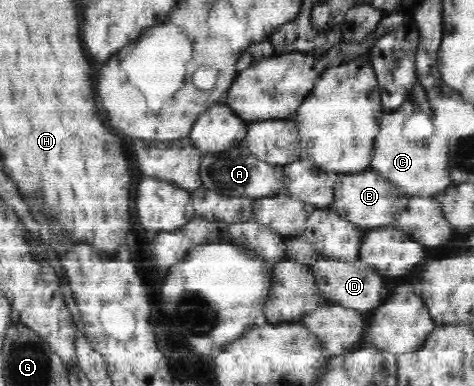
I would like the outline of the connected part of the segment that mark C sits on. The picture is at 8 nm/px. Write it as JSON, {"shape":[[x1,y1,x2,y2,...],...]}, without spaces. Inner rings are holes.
{"shape":[[415,82,417,86,413,88,409,100,391,112,385,112,381,120,379,134,375,137,375,154,371,168,377,170,383,178,386,178,395,186,397,198,412,196,435,196,437,192,443,192,449,188,451,178,447,178,447,170,443,170,443,134,435,134,435,138,423,140,421,142,405,142,403,138,403,124,407,118,411,118,417,110,429,110,432,116,431,106,427,101,425,89]]}

